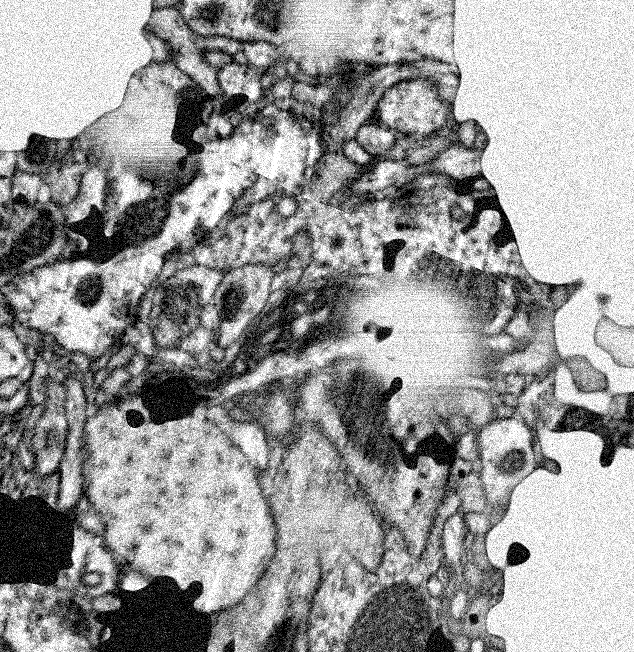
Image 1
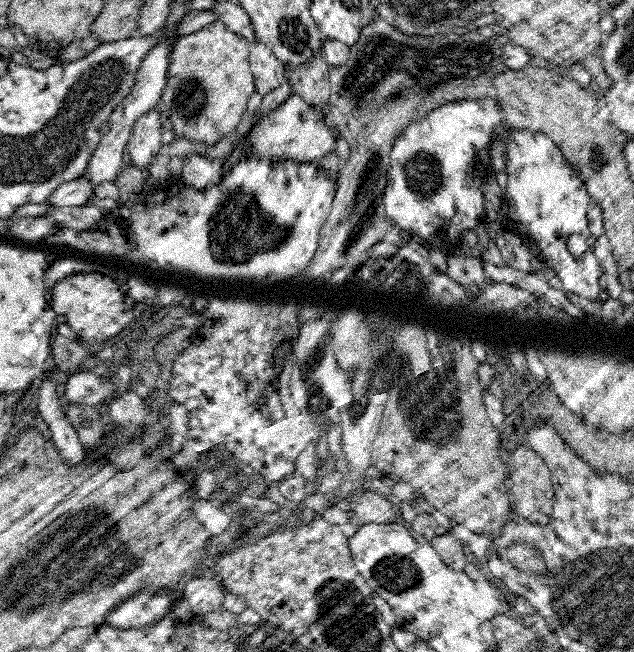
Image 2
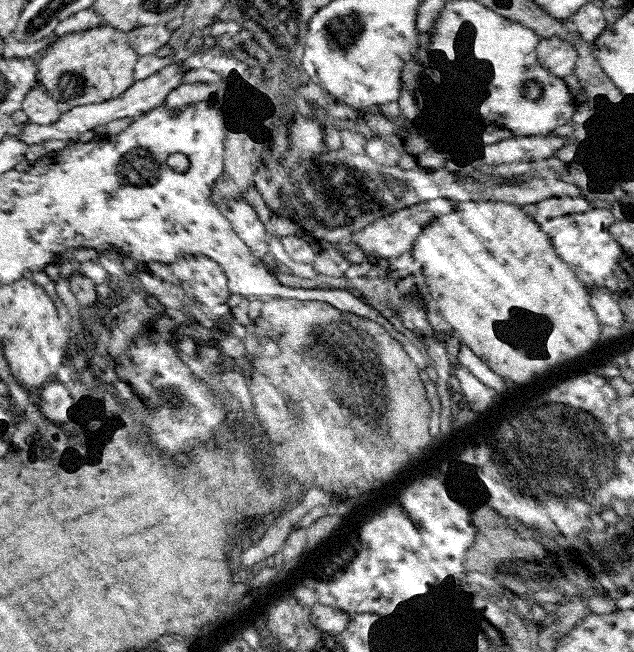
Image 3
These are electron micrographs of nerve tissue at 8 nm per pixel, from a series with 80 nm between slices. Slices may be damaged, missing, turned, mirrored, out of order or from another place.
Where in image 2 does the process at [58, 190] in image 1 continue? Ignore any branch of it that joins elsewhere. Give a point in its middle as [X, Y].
[313, 81]

